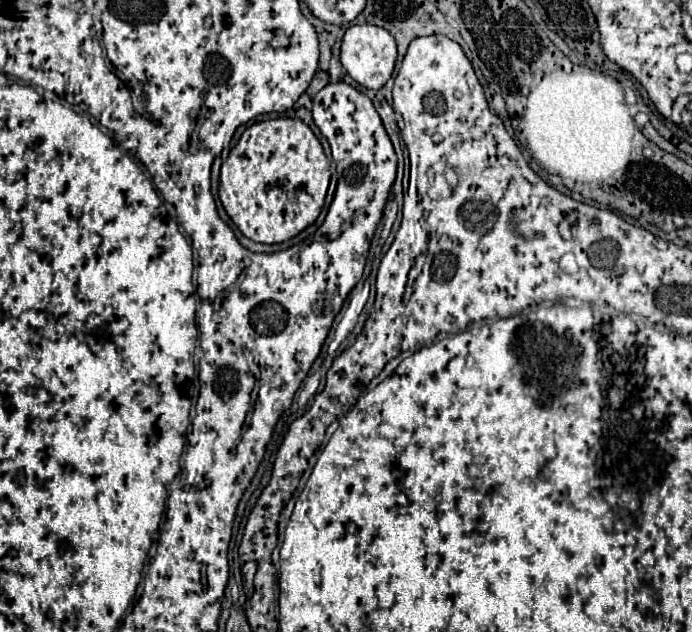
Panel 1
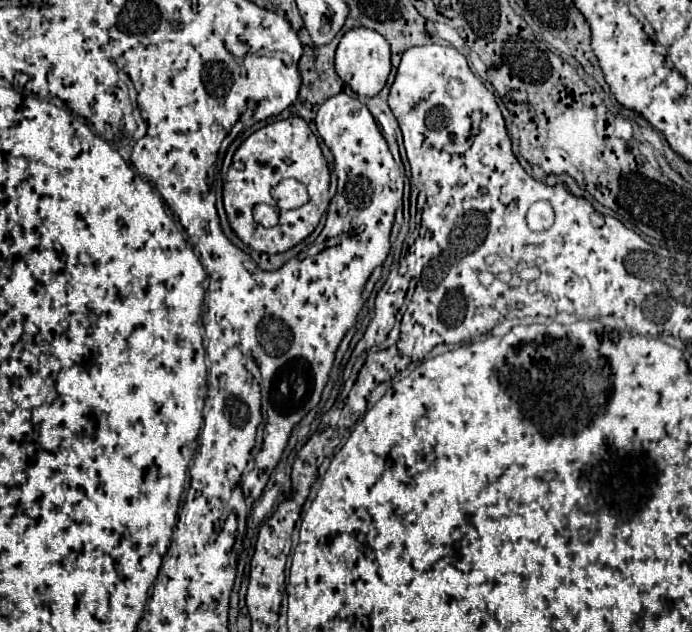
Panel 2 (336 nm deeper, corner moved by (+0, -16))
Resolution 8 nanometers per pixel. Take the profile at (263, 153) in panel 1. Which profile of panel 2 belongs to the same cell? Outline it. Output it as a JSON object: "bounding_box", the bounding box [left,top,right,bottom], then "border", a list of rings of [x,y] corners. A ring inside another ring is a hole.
{"bounding_box":[224,116,330,254],"border":[[[290,116],[286,120],[272,122],[260,130],[256,130],[236,150],[234,160],[228,168],[228,178],[224,182],[224,208],[226,208],[232,230],[246,246],[250,246],[258,252],[278,254],[278,252],[290,250],[292,246],[296,246],[298,242],[302,242],[306,236],[310,236],[314,232],[322,214],[328,210],[329,184],[330,170],[328,170],[326,158],[322,156],[316,136],[312,134],[310,126],[302,118]],[[284,178],[296,178],[296,180],[304,182],[308,186],[310,202],[298,210],[288,210],[288,212],[278,210],[278,214],[280,214],[278,226],[264,228],[254,222],[252,208],[260,202],[276,206],[270,192]]]}

